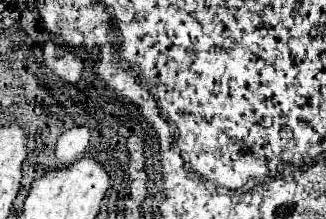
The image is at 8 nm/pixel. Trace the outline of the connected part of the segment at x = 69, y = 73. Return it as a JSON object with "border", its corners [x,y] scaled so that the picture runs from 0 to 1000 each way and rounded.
{"border":[[[144,192],[132,210],[132,283],[206,384],[230,384],[255,329],[255,274],[163,192]]]}

